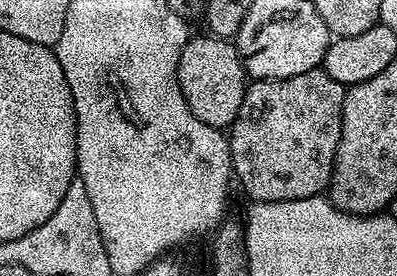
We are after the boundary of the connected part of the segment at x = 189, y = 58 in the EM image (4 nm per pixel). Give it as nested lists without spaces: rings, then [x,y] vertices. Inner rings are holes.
[[[207,33],[193,34],[178,57],[178,85],[186,105],[190,105],[190,113],[194,113],[198,121],[206,121],[211,127],[231,128],[238,109],[242,109],[246,86],[244,62],[240,60],[235,42]]]

